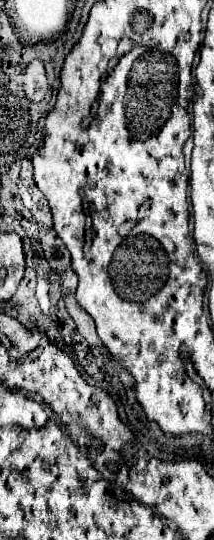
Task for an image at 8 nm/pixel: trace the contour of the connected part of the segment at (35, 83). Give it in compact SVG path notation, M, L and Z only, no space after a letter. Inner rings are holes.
M31 61L27 65L27 71L25 71L25 95L29 101L33 103L41 103L43 97L47 95L49 91L49 83L47 83L47 75L45 75L45 67L41 61Z

